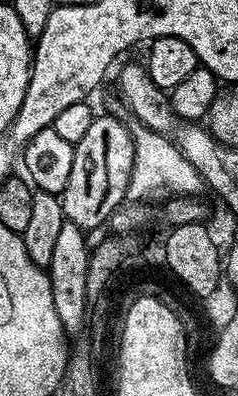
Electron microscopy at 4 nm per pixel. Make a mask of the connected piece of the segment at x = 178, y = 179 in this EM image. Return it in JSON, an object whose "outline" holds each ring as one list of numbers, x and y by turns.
{"outline":[[137,122,129,125,130,137,134,143,134,161,132,162,132,178,128,182,126,200,130,202,151,202,157,196,169,198,176,196,197,197,203,191,202,175,182,156,174,141,168,136,148,130]]}

